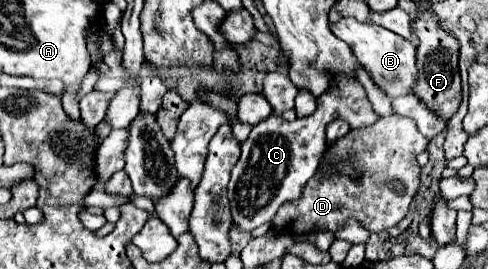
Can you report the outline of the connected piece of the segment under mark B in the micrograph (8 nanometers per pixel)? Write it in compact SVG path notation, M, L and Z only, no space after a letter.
M351 16L341 18L339 22L331 24L331 32L353 48L357 62L361 66L369 68L369 74L373 76L373 80L381 86L381 90L387 96L397 98L397 96L403 96L405 92L413 90L415 76L417 76L417 72L415 72L415 46L409 40L385 30L383 26L377 26L371 22L357 22Z

